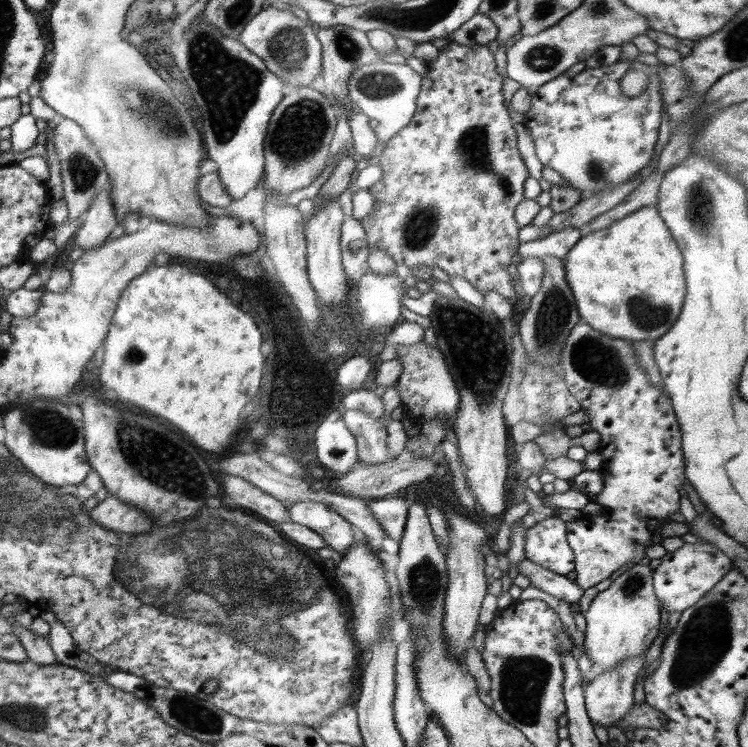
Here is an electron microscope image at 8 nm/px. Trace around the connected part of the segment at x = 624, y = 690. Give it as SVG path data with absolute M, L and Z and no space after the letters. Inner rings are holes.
M646 653L630 657L630 659L622 661L618 667L614 667L612 671L601 673L594 681L584 684L585 707L593 724L600 724L608 730L620 722L635 705L634 686L646 662Z

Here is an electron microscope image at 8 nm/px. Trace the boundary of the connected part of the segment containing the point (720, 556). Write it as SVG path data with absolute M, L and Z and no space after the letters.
M684 543L674 552L667 552L661 558L661 564L653 570L654 593L668 614L682 613L712 591L714 585L732 569L732 561L716 546L710 543Z

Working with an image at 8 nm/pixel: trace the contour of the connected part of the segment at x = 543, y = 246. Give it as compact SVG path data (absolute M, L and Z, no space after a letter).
M569 226L550 233L543 239L520 243L516 255L512 257L512 262L518 264L526 258L542 259L542 257L546 256L565 259L569 251L583 235L583 230Z

